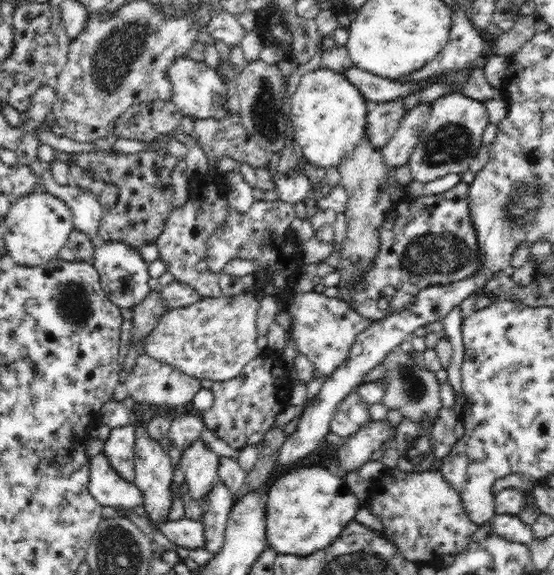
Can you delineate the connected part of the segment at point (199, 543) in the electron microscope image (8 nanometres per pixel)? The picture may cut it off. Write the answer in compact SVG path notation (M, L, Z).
M183 517L178 520L163 520L163 522L151 521L153 528L159 531L176 545L193 549L203 547L205 535L203 535L203 523Z

